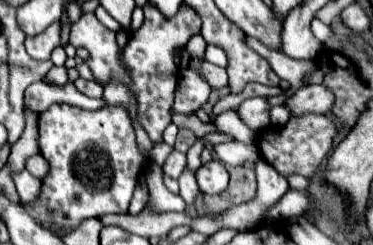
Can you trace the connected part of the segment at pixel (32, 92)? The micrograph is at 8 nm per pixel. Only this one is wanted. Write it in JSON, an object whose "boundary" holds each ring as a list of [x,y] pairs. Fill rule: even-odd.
{"boundary":[[[40,80],[40,82],[32,82],[26,88],[24,106],[32,108],[34,112],[44,112],[46,108],[50,108],[52,104],[58,104],[58,102],[80,106],[86,110],[98,110],[104,106],[102,100],[92,100],[92,98],[80,94],[72,82],[66,82],[64,86],[56,86],[56,84],[48,84],[48,82]]]}

